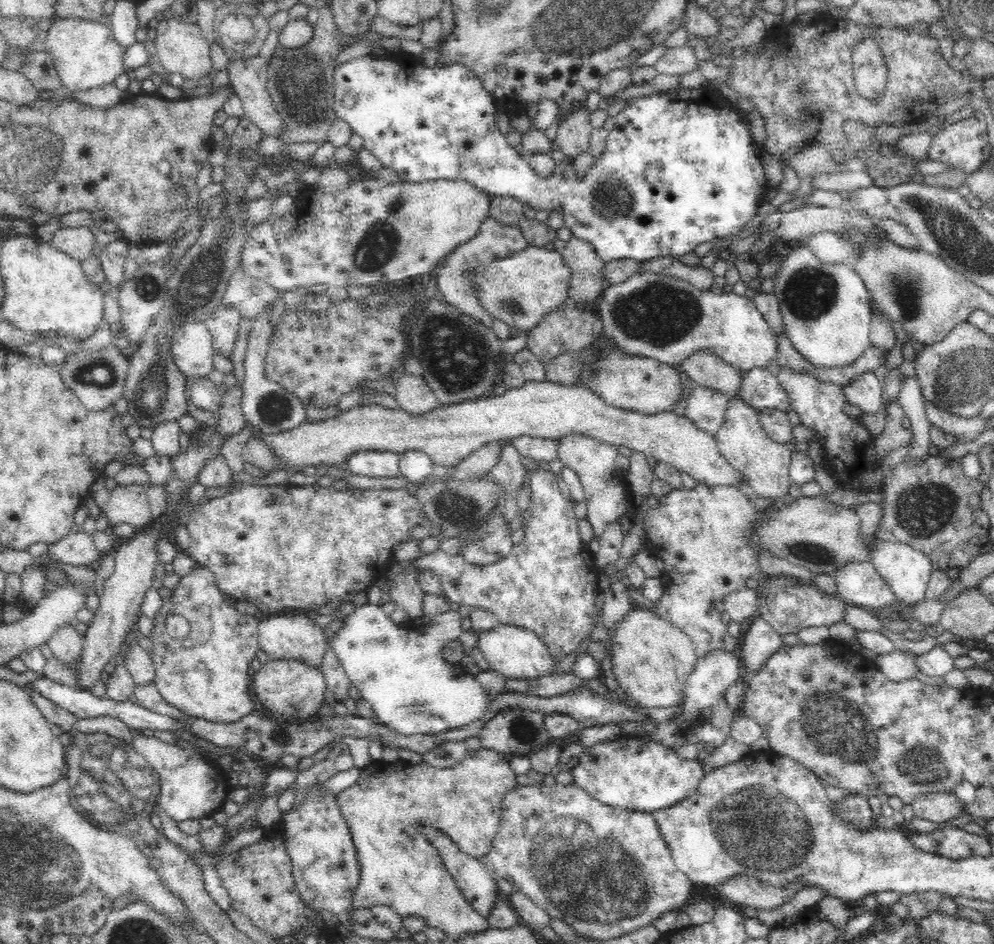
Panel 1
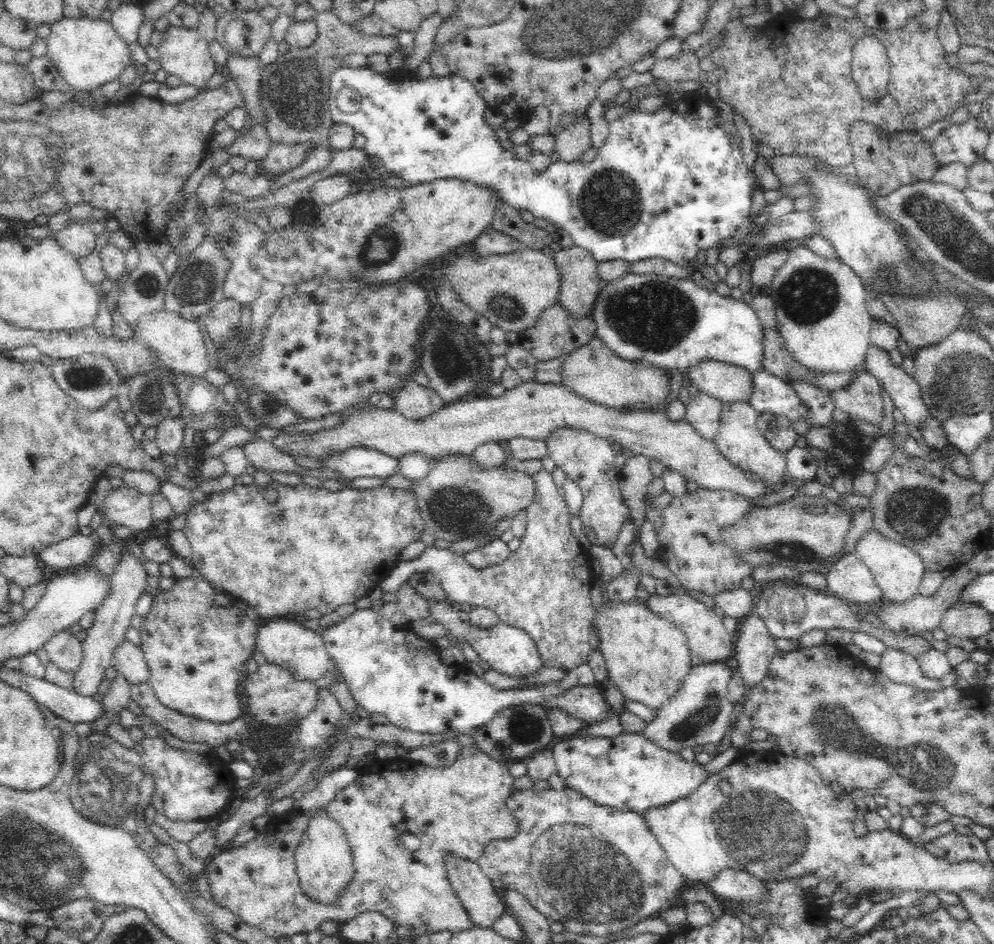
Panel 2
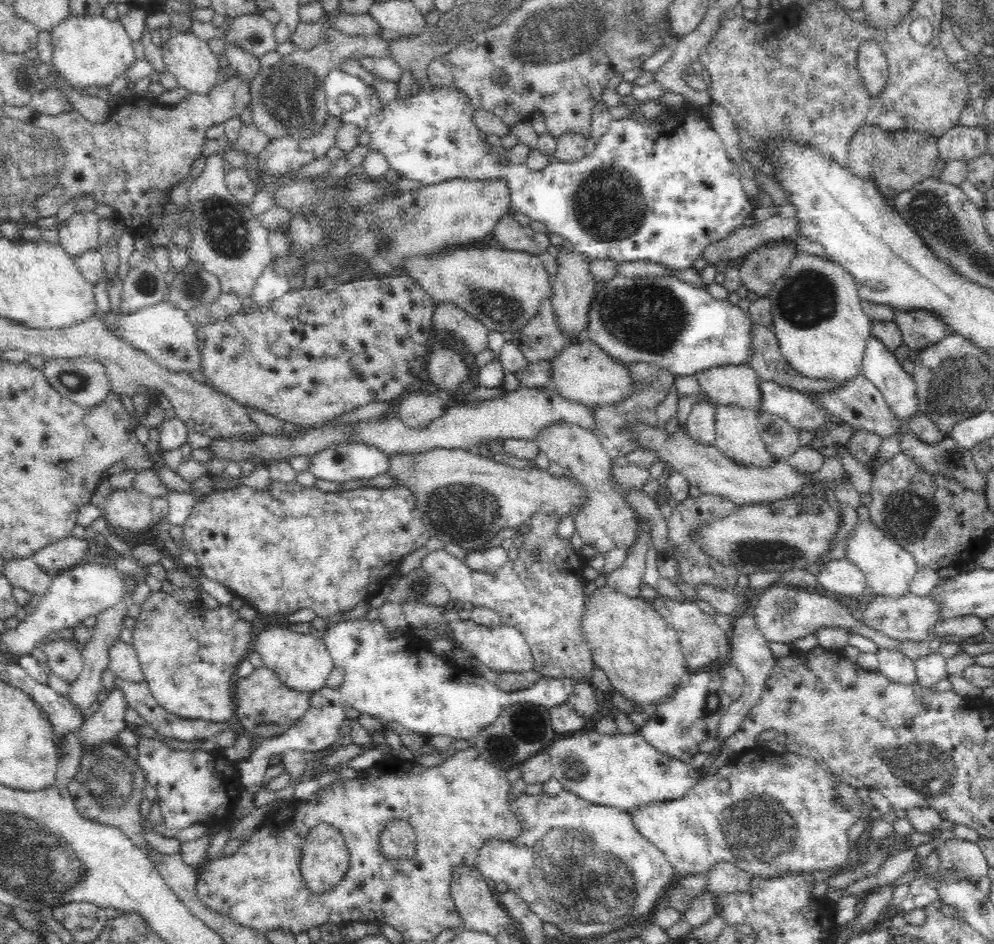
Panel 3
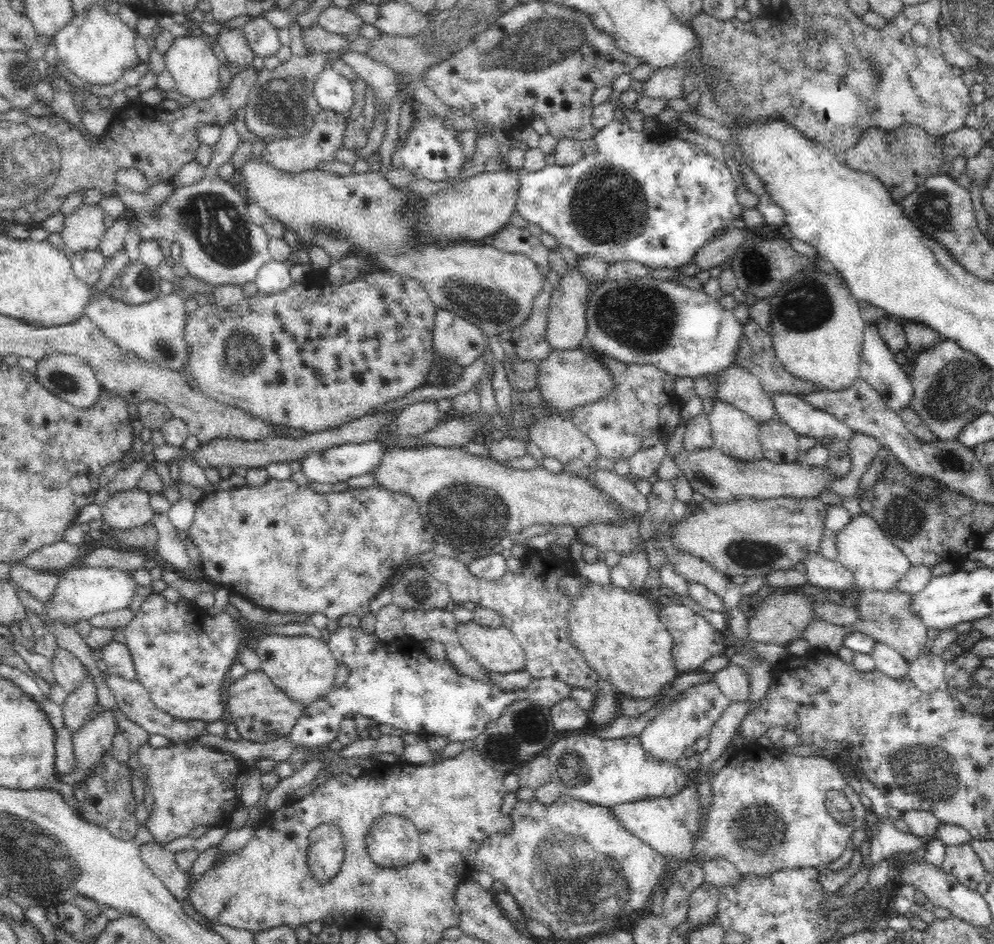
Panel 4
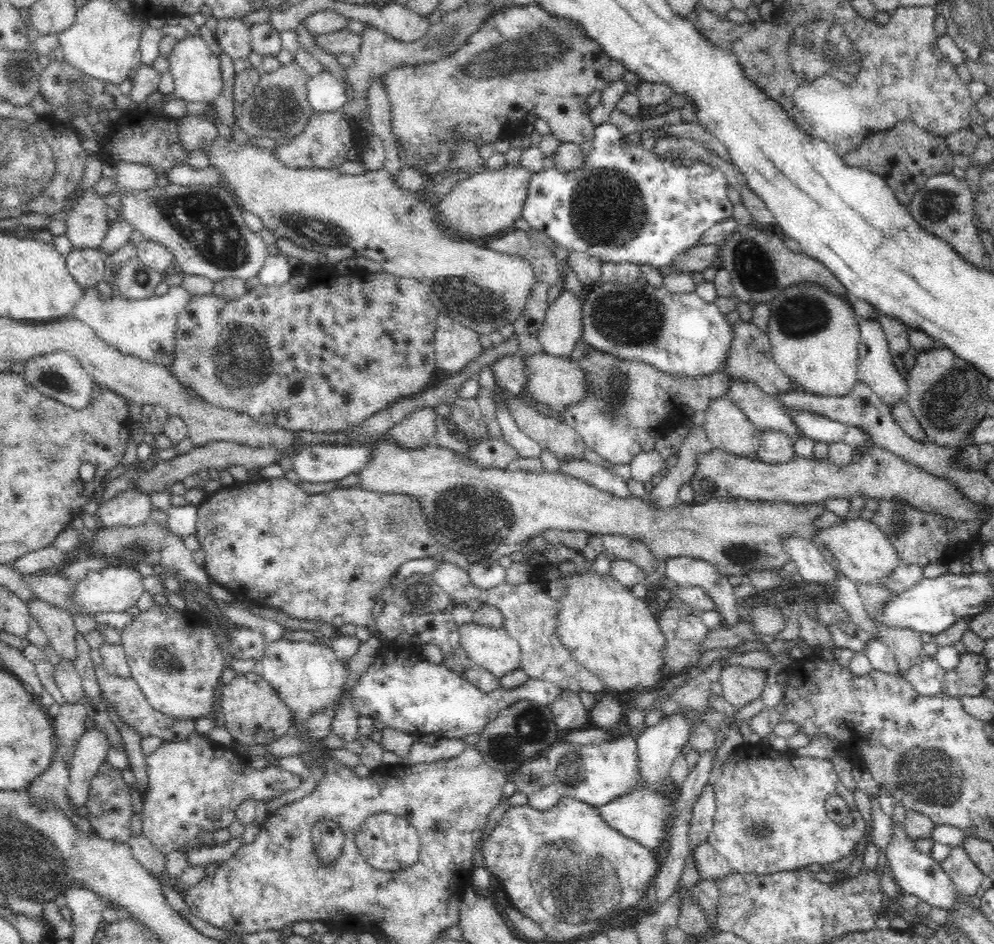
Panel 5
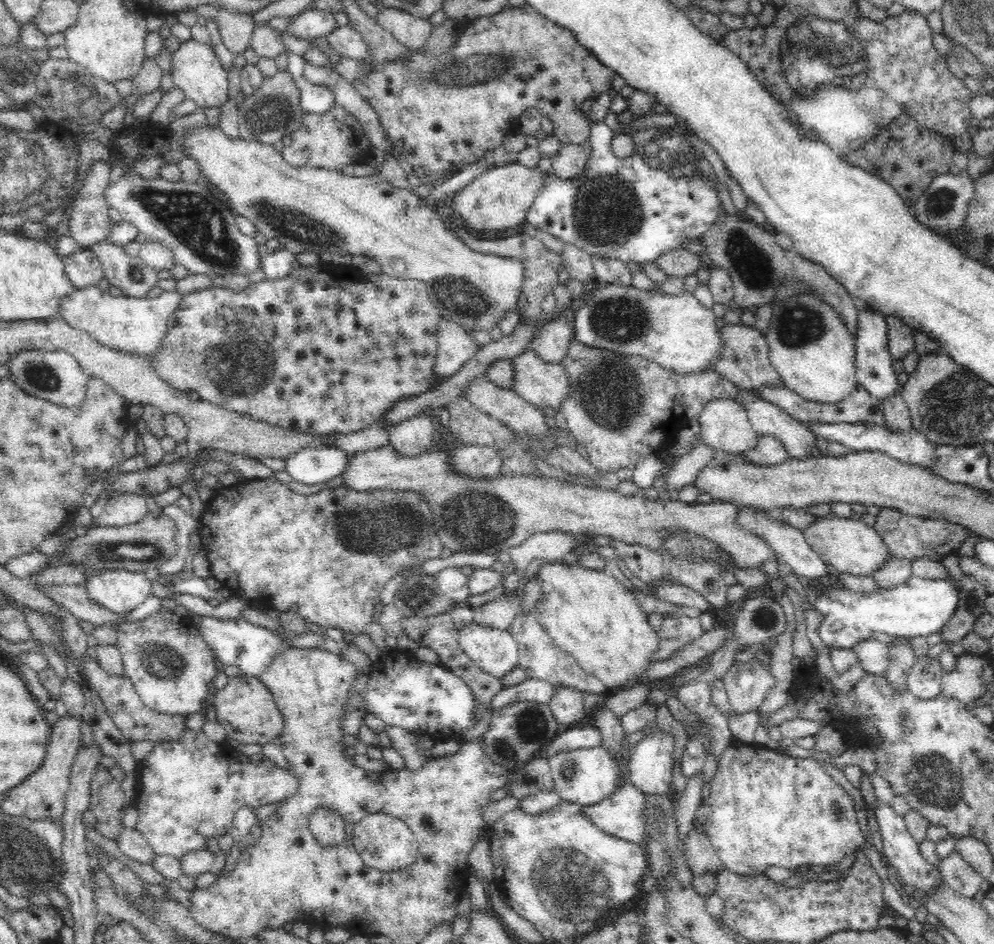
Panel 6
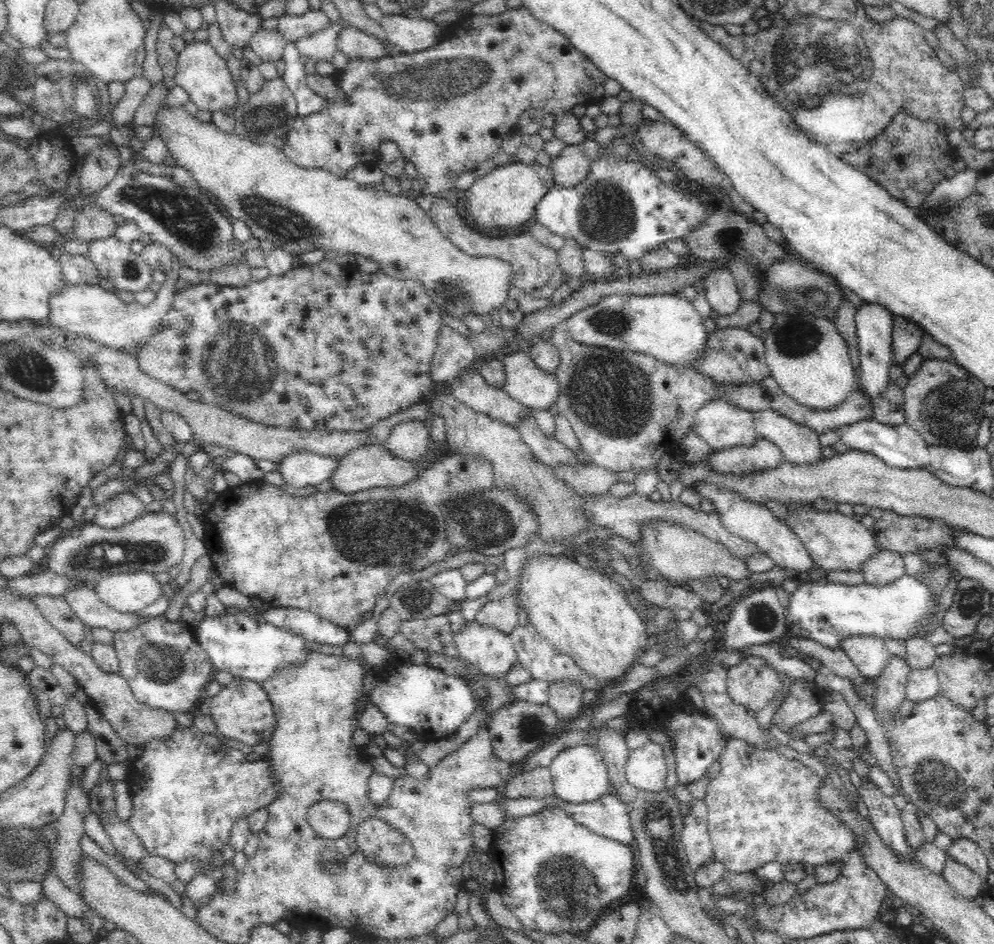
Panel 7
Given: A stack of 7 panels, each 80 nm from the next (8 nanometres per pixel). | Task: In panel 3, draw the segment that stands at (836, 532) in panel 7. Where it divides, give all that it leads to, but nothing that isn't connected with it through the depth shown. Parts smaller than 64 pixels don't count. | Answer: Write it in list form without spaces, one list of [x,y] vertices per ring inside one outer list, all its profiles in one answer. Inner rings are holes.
[[[858,506],[858,519],[854,528],[846,538],[846,557],[853,562],[863,573],[868,588],[873,595],[891,596],[899,599],[908,594],[909,582],[916,574],[918,564],[908,550],[900,547],[896,542],[888,539],[880,528],[870,519],[868,506]]]

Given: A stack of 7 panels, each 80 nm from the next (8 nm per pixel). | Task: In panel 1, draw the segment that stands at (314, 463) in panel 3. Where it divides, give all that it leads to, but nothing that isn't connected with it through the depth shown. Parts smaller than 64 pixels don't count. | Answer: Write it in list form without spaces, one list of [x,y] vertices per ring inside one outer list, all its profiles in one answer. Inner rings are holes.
[[[356,452],[348,457],[346,468],[352,475],[375,478],[396,478],[400,473],[401,455],[394,452]]]

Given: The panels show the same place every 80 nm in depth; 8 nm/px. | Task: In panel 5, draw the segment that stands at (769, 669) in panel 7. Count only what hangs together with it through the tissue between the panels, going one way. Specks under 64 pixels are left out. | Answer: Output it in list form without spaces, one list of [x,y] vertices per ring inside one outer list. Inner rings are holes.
[[[726,665],[719,678],[723,687],[723,697],[737,711],[761,698],[767,681],[767,671],[742,665]]]

